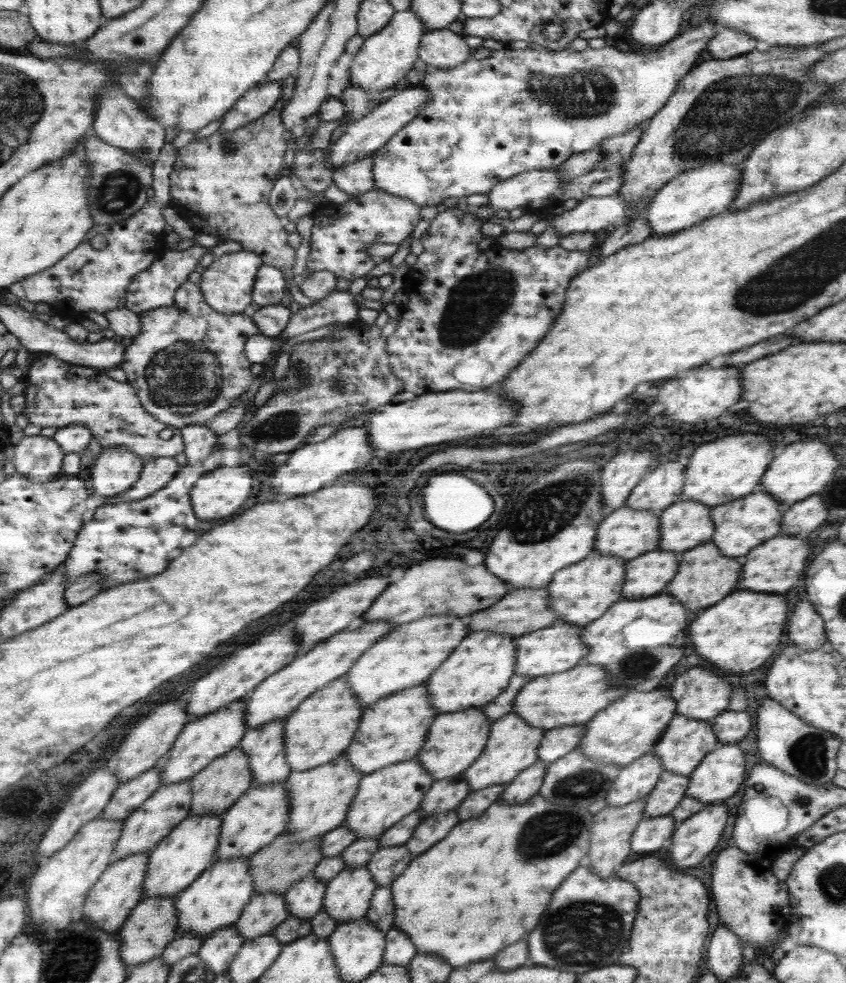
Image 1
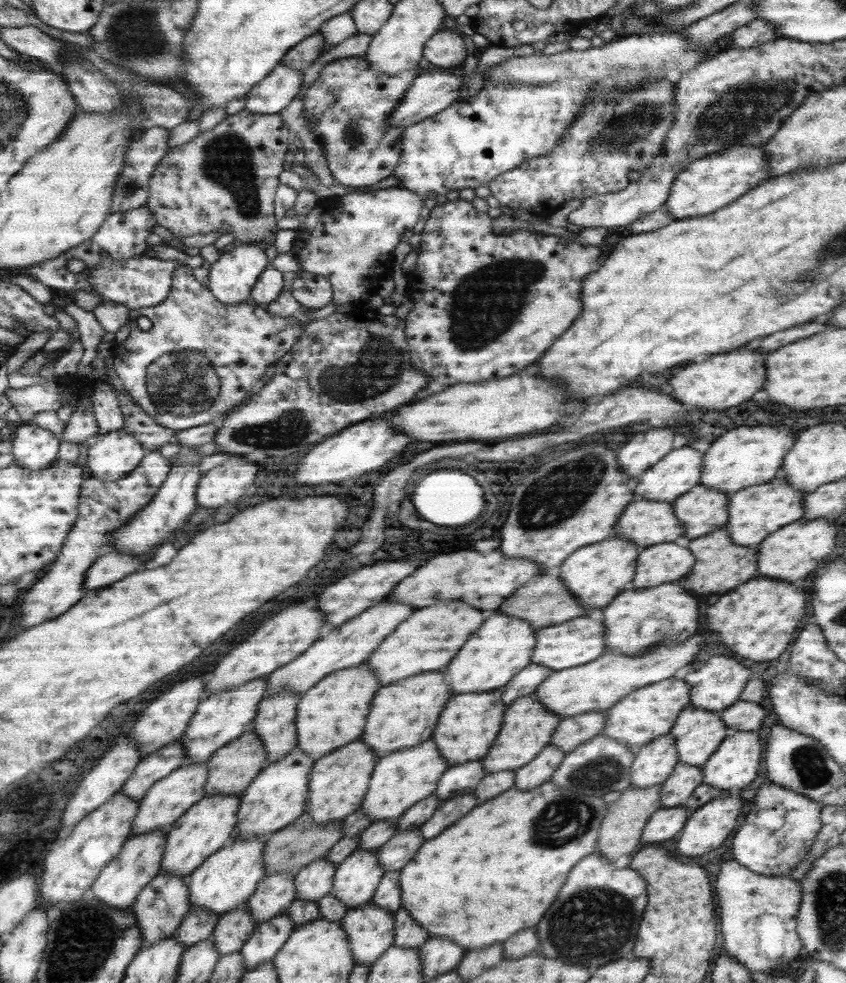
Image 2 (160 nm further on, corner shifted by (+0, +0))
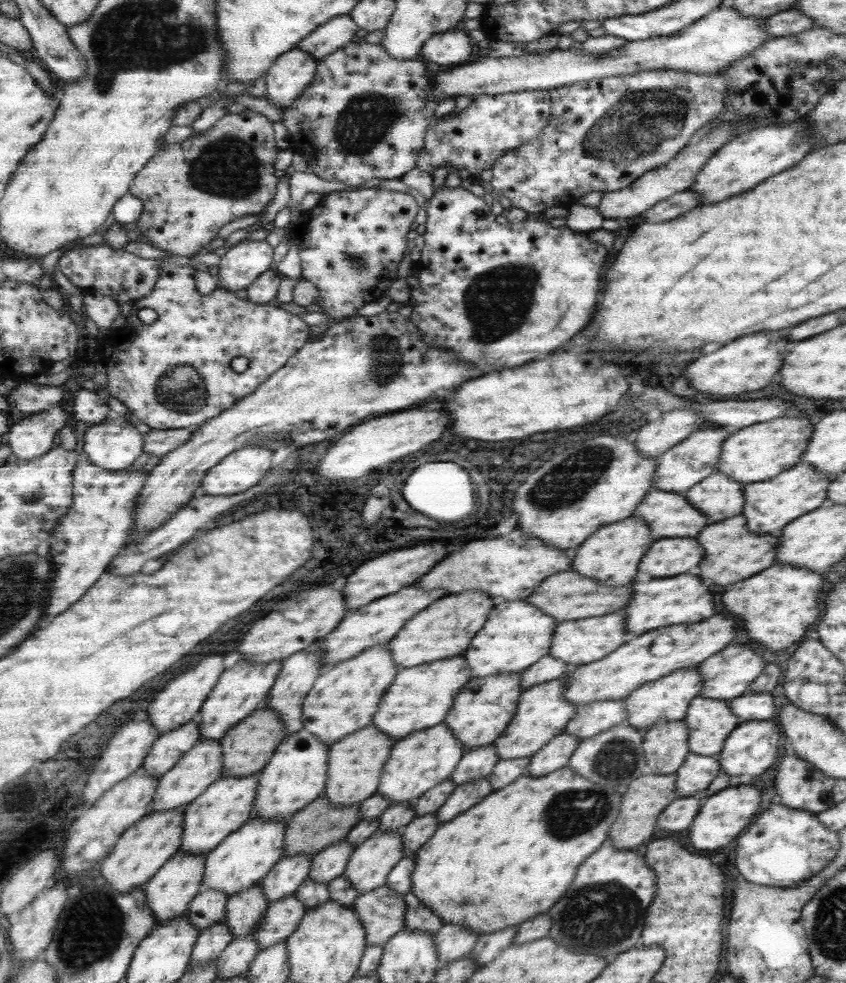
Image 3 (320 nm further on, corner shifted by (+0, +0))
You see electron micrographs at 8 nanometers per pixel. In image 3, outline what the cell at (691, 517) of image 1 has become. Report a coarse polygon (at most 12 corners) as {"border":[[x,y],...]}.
{"border":[[717,470],[684,497],[711,523],[741,515],[742,486]]}

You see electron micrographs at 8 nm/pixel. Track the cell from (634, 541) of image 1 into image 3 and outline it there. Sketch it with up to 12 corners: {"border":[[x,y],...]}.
{"border":[[650,488],[632,512],[654,540],[709,523],[680,494]]}

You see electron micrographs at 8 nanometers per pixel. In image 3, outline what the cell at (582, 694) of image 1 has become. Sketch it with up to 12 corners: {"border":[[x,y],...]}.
{"border":[[713,614],[630,635],[568,668],[565,700],[624,699],[729,645],[735,618]]}

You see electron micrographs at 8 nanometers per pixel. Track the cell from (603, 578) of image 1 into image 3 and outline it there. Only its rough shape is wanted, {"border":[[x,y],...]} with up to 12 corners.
{"border":[[631,515],[595,530],[569,571],[608,587],[633,580],[654,539]]}

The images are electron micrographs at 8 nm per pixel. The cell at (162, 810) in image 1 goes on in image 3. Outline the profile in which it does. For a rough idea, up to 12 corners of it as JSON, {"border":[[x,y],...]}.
{"border":[[199,739],[159,778],[149,811],[183,807],[222,774],[216,740]]}

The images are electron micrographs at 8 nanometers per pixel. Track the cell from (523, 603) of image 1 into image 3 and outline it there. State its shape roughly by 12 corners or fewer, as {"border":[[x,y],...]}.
{"border":[[575,571],[542,580],[525,601],[556,622],[620,610],[631,584]]}

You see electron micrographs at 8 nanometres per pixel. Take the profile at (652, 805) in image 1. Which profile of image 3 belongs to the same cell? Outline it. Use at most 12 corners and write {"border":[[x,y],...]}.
{"border":[[689,752],[674,772],[678,796],[704,792],[717,757]]}

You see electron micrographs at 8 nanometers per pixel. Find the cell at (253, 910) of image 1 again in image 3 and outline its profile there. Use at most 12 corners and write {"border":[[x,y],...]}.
{"border":[[281,856],[259,882],[268,904],[307,878],[310,856]]}

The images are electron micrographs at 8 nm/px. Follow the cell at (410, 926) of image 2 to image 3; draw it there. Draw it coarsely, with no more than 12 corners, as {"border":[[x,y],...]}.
{"border":[[413,894],[406,904],[403,929],[432,936],[442,926],[439,917]]}

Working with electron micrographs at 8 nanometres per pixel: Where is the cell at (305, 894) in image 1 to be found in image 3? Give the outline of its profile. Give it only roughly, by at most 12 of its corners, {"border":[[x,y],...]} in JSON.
{"border":[[345,838],[310,856],[307,878],[327,887],[354,847]]}

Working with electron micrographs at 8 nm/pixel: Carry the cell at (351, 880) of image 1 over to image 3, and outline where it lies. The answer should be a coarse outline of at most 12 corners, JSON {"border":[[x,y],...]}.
{"border":[[374,831],[343,876],[357,894],[383,886],[401,859],[399,831]]}

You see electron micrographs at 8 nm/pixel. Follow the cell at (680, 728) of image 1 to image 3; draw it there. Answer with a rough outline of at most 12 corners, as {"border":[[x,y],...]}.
{"border":[[695,695],[689,752],[717,756],[740,720],[722,700]]}

